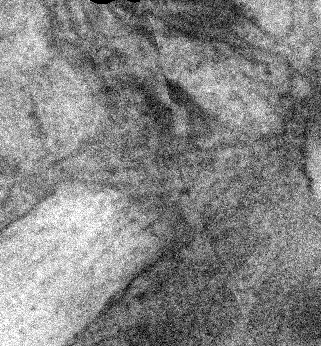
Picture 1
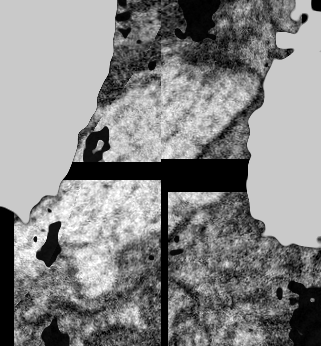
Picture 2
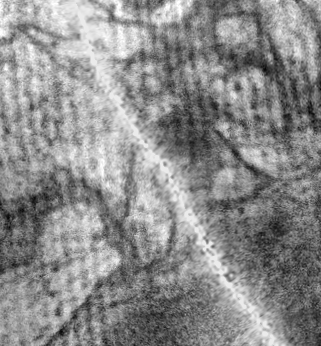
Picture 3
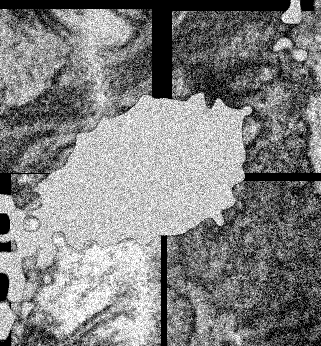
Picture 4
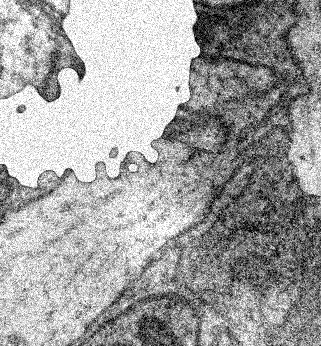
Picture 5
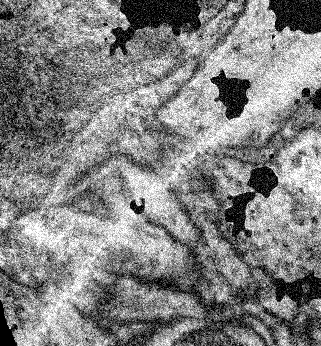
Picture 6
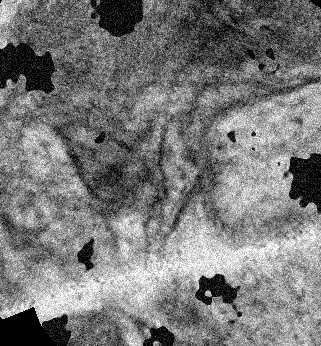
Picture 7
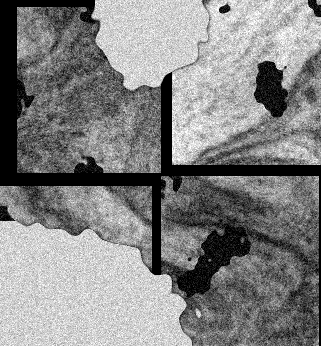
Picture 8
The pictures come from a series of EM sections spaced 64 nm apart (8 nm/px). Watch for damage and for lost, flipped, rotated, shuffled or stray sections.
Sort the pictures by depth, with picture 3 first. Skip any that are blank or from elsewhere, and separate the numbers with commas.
3, 7, 6, 1, 8, 5, 4, 2

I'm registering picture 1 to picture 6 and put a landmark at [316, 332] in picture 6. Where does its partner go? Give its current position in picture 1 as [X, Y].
[43, 13]

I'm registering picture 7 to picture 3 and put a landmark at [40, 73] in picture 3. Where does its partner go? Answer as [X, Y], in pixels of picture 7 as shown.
[241, 330]

